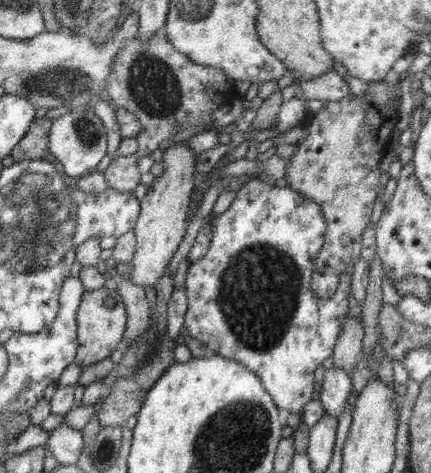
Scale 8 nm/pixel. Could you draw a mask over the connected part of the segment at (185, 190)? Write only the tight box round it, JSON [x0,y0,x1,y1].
[129,141,196,287]

